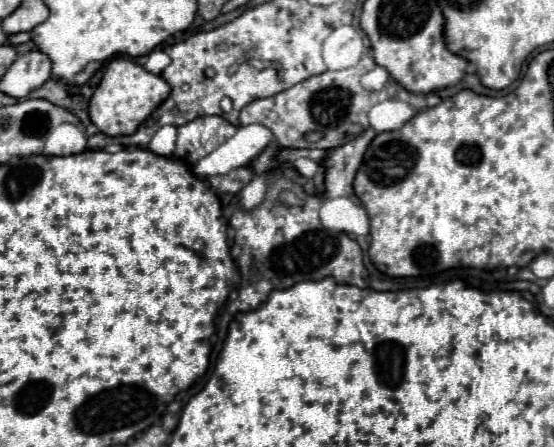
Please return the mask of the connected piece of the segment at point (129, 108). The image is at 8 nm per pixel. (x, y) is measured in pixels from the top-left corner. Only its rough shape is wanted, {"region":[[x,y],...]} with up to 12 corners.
{"region":[[114,57],[90,121],[130,135],[168,95],[160,75]]}

